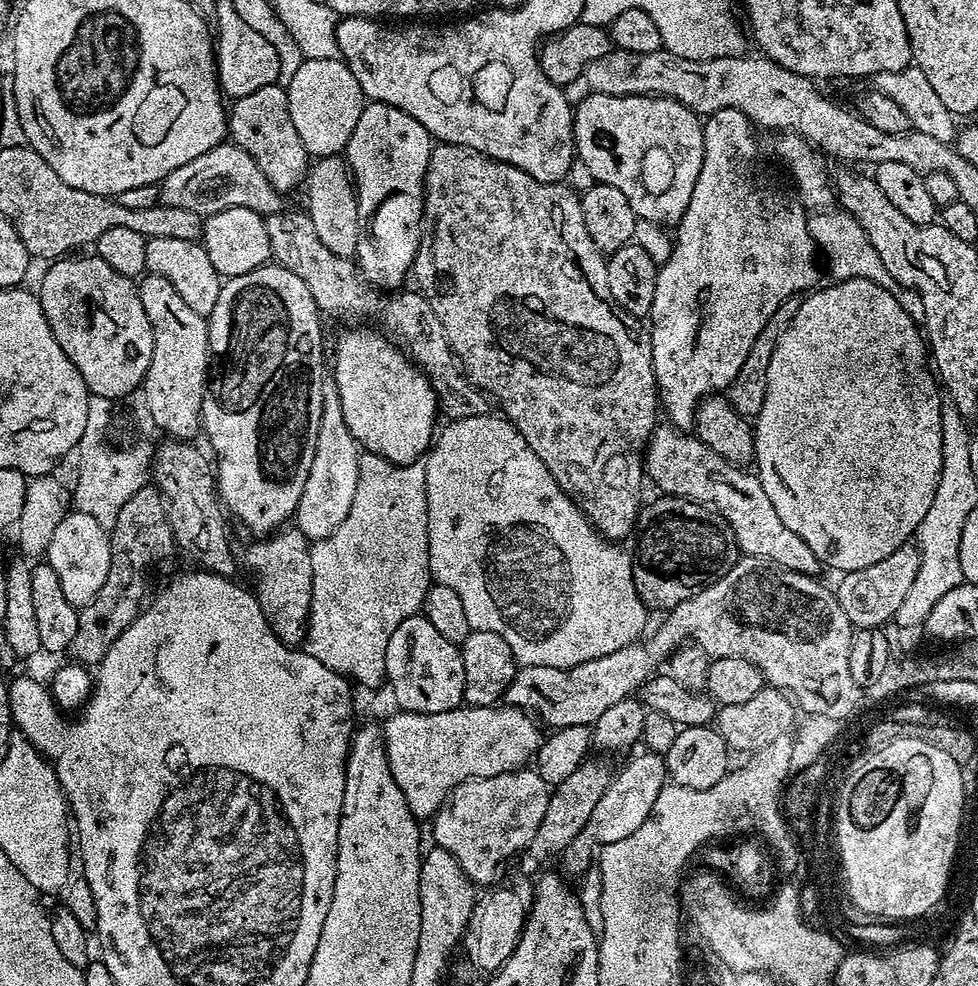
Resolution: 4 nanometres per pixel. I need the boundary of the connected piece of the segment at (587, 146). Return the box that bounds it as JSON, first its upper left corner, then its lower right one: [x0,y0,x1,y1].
[572,94,704,226]

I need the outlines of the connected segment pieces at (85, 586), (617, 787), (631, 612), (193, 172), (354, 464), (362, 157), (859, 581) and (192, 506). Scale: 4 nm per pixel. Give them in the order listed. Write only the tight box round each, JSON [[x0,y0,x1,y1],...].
[[46,510,110,610],[582,752,667,846],[423,414,650,668],[160,142,282,218],[294,378,362,542],[344,102,433,289],[834,543,920,629],[152,438,238,579]]

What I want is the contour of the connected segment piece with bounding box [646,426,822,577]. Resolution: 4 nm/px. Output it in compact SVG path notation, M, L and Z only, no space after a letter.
M671 426L657 427L646 445L646 476L649 481L653 480L660 487L661 493L684 496L688 500L693 500L695 504L711 506L715 515L723 518L730 526L737 549L743 555L757 556L778 568L800 572L803 576L815 577L816 571L821 571L822 565L814 550L810 550L810 546L802 542L797 532L786 527L782 518L778 518L774 506L770 506L770 498L766 498L766 490L762 490L759 476L743 467L726 462L726 458L718 458L718 454L714 454L714 450L710 450L701 440L697 440L695 435L685 434L681 429Z

